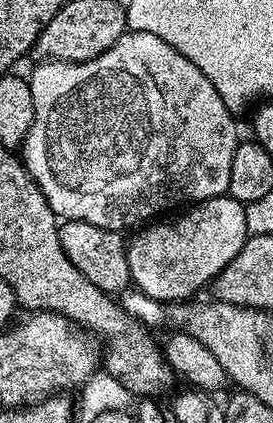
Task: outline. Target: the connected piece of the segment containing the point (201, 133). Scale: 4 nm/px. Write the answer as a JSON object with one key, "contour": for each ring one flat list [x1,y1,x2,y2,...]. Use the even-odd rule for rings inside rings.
{"contour":[[127,29,126,33,120,36,120,40,116,40,116,44,112,44,112,48,108,48,108,52,104,52,92,60,88,60,87,62,55,62,53,60,42,60,39,61,37,65,38,67,36,67,31,74,28,74,30,91,32,92,32,108,34,109,34,115,32,116,32,128,28,128,26,139,22,141,20,147,20,157,26,171,29,172,32,176,32,180,40,188,40,192,44,192,44,200,48,200,48,204,52,208,52,212,57,214,59,219,67,222,80,220,81,222,92,224,96,228,126,232,131,228,141,227,143,224,149,223,151,220,165,215,167,212,170,212,165,212,165,210,170,210,173,206,179,205,178,207,181,207,183,204,203,202,209,198,221,198,227,193,228,176,232,176,232,156,236,156,236,148,238,147,240,141,238,126,234,123,235,115,224,104,224,100,220,100,220,92,216,92,216,88,212,88,212,80,208,80,208,76,204,76,204,72,200,72,200,68,196,68,196,64,192,64,192,60,188,60,184,56,180,56,180,52,176,52,176,48,172,48,172,44,164,44,164,40,160,40,160,36,152,36,152,32,140,32,139,30]]}

